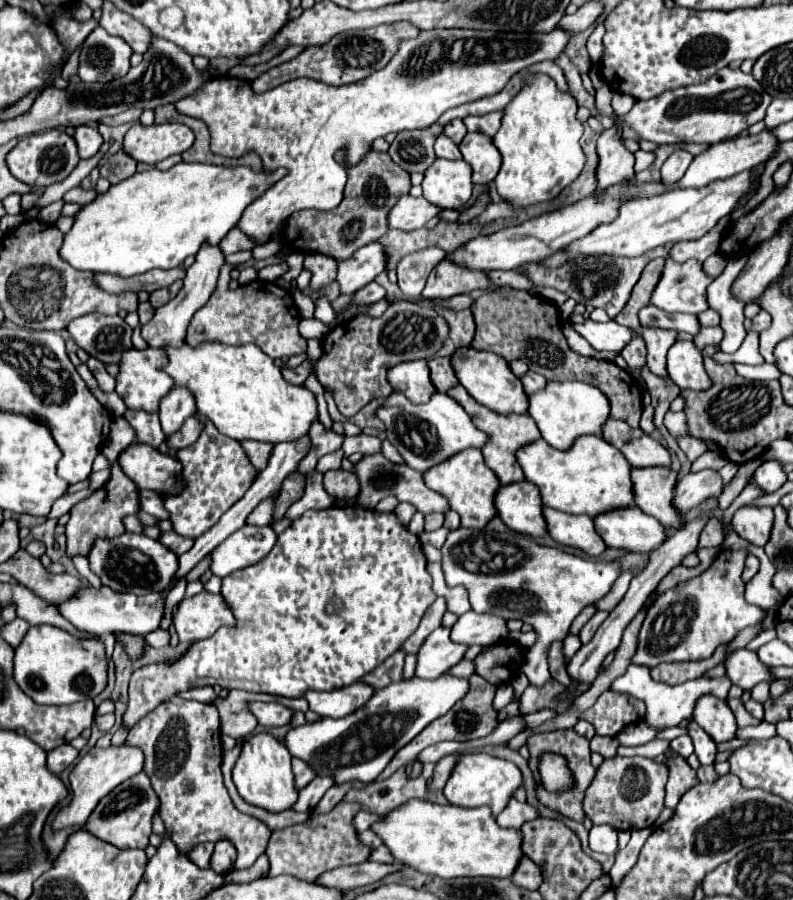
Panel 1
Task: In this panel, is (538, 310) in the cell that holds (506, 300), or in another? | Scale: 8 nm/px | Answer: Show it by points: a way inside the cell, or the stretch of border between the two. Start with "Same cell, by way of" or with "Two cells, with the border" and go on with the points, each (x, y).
Same cell, by way of (522, 308)

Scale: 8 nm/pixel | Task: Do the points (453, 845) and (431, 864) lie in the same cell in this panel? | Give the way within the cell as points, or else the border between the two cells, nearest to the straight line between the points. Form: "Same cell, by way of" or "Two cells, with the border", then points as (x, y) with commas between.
Same cell, by way of (442, 855)

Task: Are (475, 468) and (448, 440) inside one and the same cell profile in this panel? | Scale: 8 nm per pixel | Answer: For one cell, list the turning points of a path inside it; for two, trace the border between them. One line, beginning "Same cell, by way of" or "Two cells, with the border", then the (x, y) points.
Two cells, with the border (422, 473), (428, 470), (429, 467), (444, 462), (445, 459), (453, 456), (457, 451), (462, 451), (469, 447), (481, 449)

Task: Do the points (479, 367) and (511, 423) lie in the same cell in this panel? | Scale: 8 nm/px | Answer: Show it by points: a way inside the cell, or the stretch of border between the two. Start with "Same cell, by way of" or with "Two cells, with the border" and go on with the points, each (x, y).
Two cells, with the border (459, 383), (464, 386), (466, 392), (478, 404), (482, 404), (482, 406), (486, 406), (486, 408), (494, 412), (505, 415), (527, 413)

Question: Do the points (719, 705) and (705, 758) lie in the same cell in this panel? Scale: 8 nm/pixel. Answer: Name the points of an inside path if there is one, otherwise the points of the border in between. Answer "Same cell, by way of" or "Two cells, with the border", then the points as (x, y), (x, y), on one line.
Two cells, with the border (692, 720), (696, 721), (700, 728), (703, 728), (717, 745)

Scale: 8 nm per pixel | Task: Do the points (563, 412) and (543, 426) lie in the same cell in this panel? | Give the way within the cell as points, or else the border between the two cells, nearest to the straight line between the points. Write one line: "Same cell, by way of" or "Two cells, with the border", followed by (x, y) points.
Same cell, by way of (553, 419)

